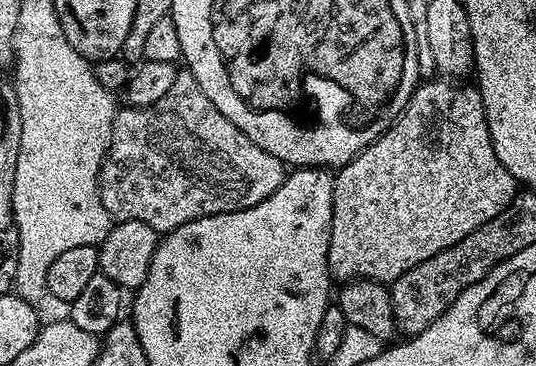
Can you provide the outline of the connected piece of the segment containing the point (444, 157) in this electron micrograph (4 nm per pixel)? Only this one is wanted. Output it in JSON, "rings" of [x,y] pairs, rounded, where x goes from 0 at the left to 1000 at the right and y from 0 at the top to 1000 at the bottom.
{"rings":[[[800,213],[780,227],[778,243],[767,257],[759,290],[744,311],[744,322],[731,339],[705,383],[685,399],[653,445],[644,448],[627,473],[621,497],[621,615],[614,653],[614,751],[623,768],[649,770],[655,765],[701,765],[705,776],[724,779],[741,765],[767,727],[782,727],[782,716],[797,716],[812,694],[830,678],[849,672],[879,628],[894,628],[894,617],[924,596],[963,541],[968,522],[968,495],[931,443],[924,421],[924,399],[916,388],[916,366],[905,320],[905,292],[897,276],[897,254],[888,238],[860,240],[858,227],[840,224],[828,213]]]}

